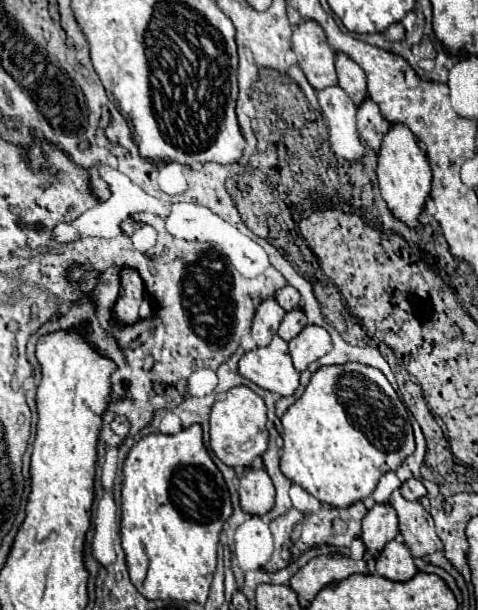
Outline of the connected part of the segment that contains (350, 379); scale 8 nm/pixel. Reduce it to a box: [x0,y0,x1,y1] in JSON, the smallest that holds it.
[281,362,415,508]

